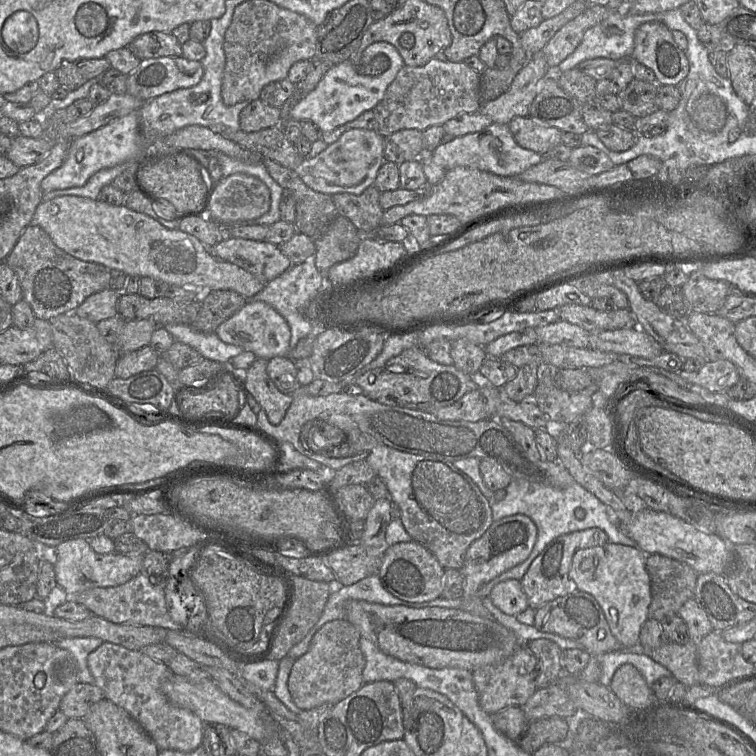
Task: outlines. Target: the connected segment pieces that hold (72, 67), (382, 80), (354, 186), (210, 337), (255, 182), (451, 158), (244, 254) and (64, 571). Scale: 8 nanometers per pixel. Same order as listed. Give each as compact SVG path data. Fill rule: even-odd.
M106 57L75 61L63 60L54 72L60 86L70 92L78 89L90 79L99 78L110 67Z
M388 42L371 44L362 54L361 61L363 63L371 62L378 55L385 55L390 60L388 70L379 76L367 76L358 73L350 60L332 66L316 88L291 109L292 121L313 122L324 133L327 133L353 121L363 112L373 110L383 99L387 88L393 82L399 70L405 65L398 50Z
M349 129L336 142L330 144L315 157L304 157L295 172L311 189L334 195L349 193L360 195L374 185L378 171L386 162L385 137L376 130Z
M170 324L163 326L175 339L196 349L203 358L230 364L230 360L242 353L240 346L223 342L215 332L204 333L192 325Z
M236 173L221 178L212 187L205 216L222 222L253 220L264 215L270 208L270 190L258 178Z
M491 123L478 132L457 136L440 144L432 153L432 160L446 170L465 166L504 177L517 177L531 166L540 163L543 158L541 154L521 147L513 138L508 124L500 123Z
M231 237L209 249L220 260L248 271L264 284L292 266L291 261L280 248L267 241Z
M72 539L55 547L56 583L68 596L97 587L122 585L142 572L144 555L125 555L114 551L108 554L95 552L86 539Z

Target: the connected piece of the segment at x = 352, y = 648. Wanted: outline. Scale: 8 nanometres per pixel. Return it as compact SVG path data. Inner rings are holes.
M333 620L314 635L308 651L295 660L288 678L288 690L294 704L310 710L322 704L335 705L364 684L365 657L360 649L359 631L348 620Z

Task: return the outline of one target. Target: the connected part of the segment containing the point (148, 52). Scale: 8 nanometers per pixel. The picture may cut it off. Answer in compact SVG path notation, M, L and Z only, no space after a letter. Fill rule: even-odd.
M171 32L144 33L134 38L126 47L140 60L182 55L182 45Z

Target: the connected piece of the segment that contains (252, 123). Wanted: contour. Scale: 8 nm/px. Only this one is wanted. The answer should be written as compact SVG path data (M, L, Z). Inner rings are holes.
M259 99L251 101L240 112L240 130L256 132L278 126L280 116L281 108L270 106Z

